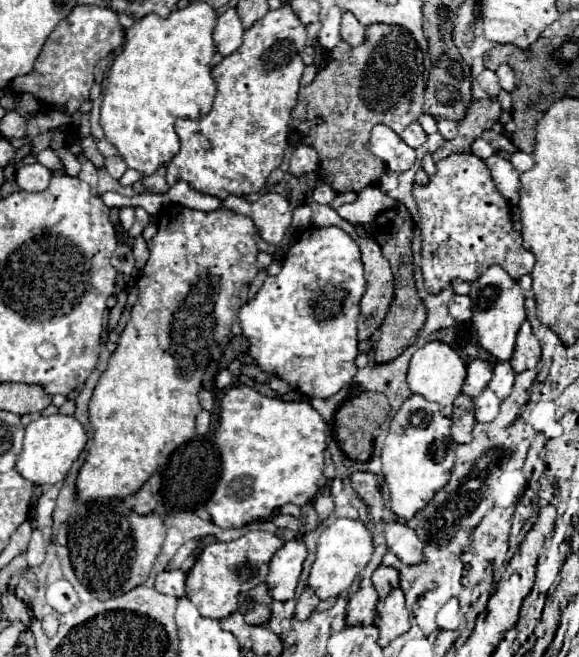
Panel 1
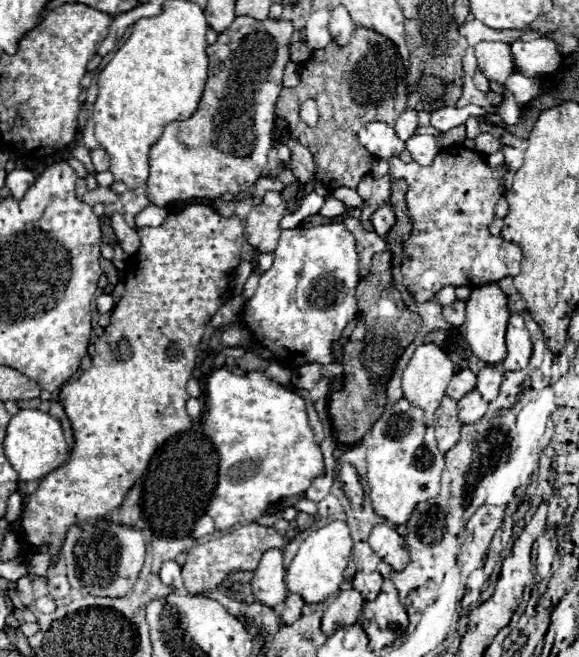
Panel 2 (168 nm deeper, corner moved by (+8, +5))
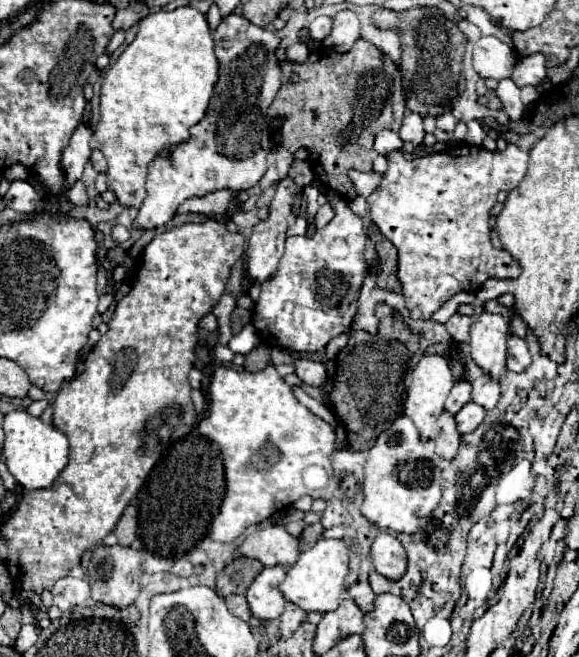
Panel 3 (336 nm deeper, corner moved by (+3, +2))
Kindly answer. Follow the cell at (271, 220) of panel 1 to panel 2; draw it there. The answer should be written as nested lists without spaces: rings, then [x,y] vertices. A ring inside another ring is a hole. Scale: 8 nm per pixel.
[[[268,191],[260,205],[254,205],[246,219],[246,237],[258,251],[274,251],[280,237],[280,219],[286,213],[286,203],[280,193]]]

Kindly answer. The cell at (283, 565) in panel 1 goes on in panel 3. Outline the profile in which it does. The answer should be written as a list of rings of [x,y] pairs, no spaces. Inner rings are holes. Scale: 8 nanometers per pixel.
[[[283,566],[263,568],[261,574],[253,580],[249,590],[245,592],[249,612],[253,618],[267,622],[277,620],[285,608],[285,596],[279,592],[279,584],[285,578]]]

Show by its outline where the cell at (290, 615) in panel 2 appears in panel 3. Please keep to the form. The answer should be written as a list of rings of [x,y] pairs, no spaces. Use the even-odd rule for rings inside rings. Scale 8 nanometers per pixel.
[[[287,602],[285,612],[279,618],[279,634],[281,634],[281,638],[289,638],[299,628],[299,624],[305,622],[305,620],[307,620],[307,612],[301,610],[299,606]]]

